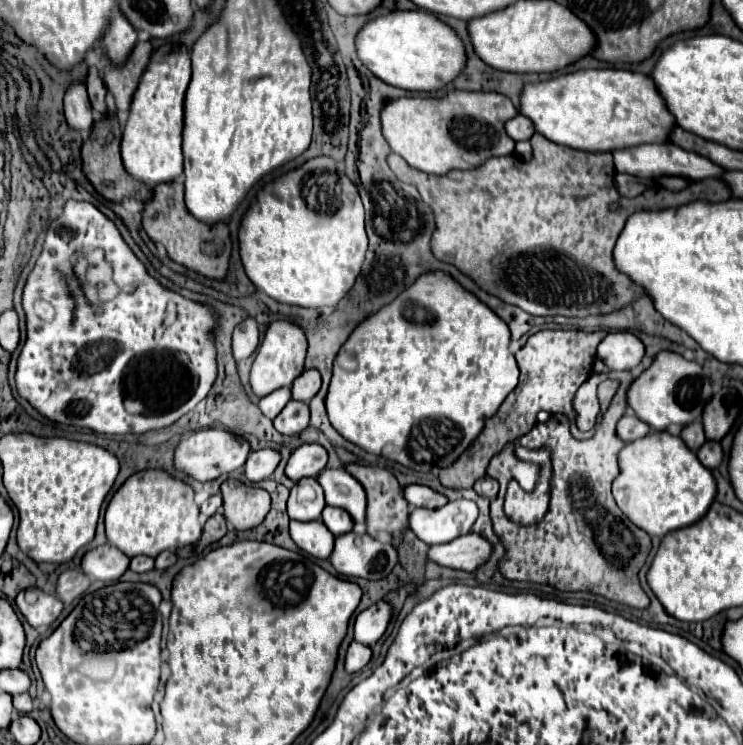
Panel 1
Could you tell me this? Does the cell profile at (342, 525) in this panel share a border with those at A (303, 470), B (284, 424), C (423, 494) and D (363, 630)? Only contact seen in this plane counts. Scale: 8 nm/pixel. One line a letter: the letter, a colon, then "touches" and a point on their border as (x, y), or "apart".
A: apart
B: apart
C: apart
D: apart

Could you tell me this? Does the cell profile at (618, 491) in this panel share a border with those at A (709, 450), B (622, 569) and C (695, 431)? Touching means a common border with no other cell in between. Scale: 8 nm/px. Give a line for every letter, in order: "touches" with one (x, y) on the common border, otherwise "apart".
A: touches (701, 462)
B: touches (617, 503)
C: touches (687, 445)

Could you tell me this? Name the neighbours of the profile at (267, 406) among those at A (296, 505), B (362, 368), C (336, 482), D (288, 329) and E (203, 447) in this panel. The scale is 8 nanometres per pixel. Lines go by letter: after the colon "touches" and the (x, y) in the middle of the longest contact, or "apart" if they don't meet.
A: apart
B: apart
C: apart
D: touches (276, 390)
E: apart

